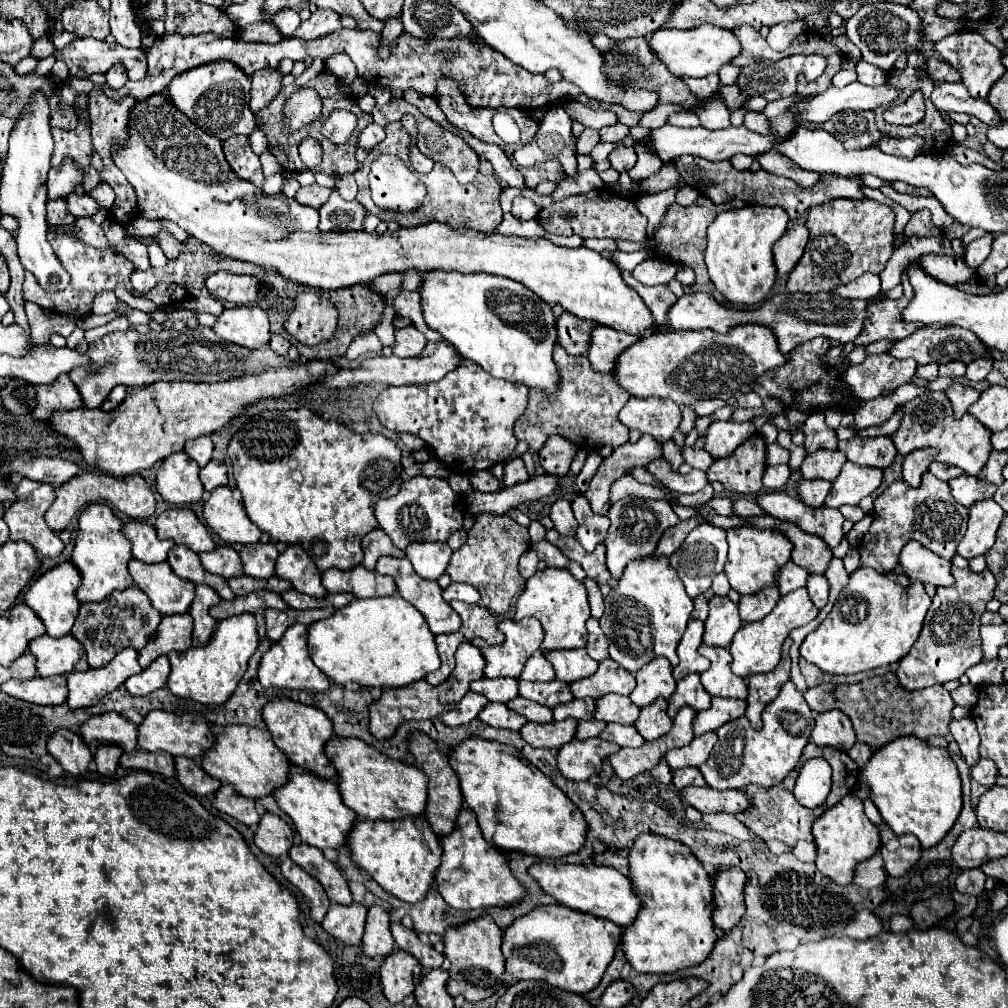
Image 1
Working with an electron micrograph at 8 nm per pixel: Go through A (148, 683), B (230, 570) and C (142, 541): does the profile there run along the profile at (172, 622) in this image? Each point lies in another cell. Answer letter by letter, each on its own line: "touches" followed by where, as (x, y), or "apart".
A: touches (154, 660)
B: apart
C: apart

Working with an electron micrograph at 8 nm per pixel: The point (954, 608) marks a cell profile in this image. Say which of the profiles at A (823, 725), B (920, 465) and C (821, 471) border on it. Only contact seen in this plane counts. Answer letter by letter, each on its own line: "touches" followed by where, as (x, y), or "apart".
A: apart
B: apart
C: apart

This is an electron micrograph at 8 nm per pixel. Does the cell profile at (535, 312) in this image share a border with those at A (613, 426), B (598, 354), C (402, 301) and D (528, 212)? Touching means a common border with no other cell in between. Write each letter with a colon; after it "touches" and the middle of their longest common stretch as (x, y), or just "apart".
A: touches (557, 370)
B: apart
C: touches (424, 320)
D: apart

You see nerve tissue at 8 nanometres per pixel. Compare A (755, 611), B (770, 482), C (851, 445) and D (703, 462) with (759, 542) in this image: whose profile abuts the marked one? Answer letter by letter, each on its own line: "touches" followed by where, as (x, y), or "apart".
A: touches (758, 592)
B: apart
C: apart
D: apart

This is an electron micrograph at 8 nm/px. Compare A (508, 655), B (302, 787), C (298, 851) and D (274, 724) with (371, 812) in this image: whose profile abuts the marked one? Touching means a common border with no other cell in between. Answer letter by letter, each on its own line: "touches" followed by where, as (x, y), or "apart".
A: apart
B: touches (342, 800)
C: apart
D: touches (329, 759)

